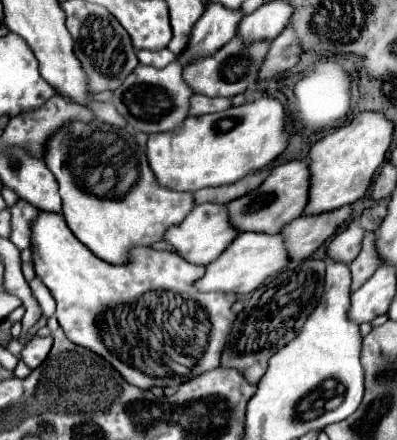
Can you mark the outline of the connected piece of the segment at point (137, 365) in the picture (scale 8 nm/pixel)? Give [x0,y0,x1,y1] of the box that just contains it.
[32,212,234,390]

